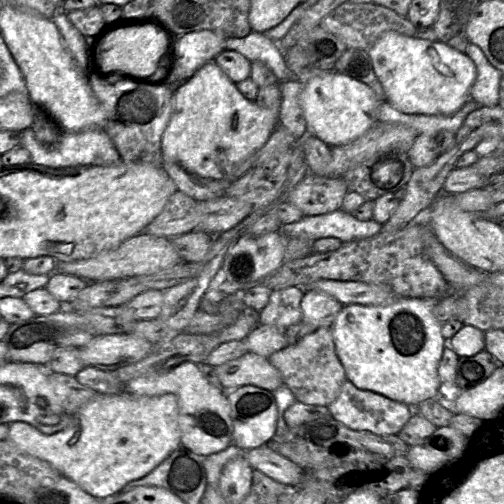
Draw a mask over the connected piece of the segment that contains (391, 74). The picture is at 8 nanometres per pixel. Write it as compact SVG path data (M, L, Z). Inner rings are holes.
M387 31L367 53L383 87L385 100L403 113L451 115L471 99L470 91L477 75L475 63L466 53L443 42Z

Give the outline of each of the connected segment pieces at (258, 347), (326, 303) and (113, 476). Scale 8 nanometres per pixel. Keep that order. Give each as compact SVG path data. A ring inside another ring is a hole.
M260 325L244 341L249 352L266 358L287 346L286 331L274 325Z
M304 291L301 300L302 320L319 327L331 327L343 305L335 298L316 291Z
M126 390L117 394L97 394L73 415L68 428L46 435L26 422L13 422L9 425L8 439L24 452L48 462L100 500L119 493L129 482L145 477L181 446L178 413L178 398L174 394L135 396Z

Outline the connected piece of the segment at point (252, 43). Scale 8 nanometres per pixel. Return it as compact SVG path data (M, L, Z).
M251 31L241 38L227 38L225 48L241 53L251 62L263 62L273 71L279 82L290 78L278 42L271 40L264 33Z

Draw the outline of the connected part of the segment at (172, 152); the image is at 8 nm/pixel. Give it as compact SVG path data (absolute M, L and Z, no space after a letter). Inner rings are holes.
M214 60L203 65L191 78L175 87L173 110L162 136L162 163L176 163L192 175L202 179L229 180L231 173L240 163L259 150L269 139L278 124L279 108L261 108L254 101L247 100L237 89L236 83L223 72Z

